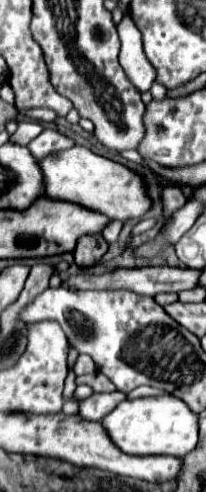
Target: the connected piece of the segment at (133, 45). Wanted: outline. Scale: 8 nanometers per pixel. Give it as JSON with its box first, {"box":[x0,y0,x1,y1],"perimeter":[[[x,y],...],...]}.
{"box":[117,16,157,92],"perimeter":[[[125,16],[121,20],[117,30],[119,30],[119,38],[121,38],[119,62],[121,62],[127,78],[139,88],[139,92],[145,92],[155,82],[157,72],[143,52],[141,34],[129,16]]]}

